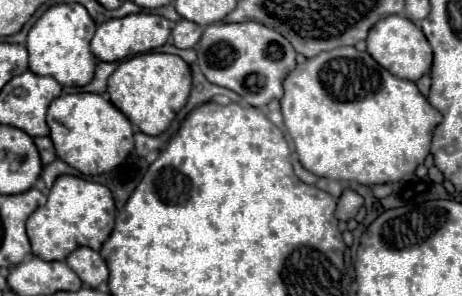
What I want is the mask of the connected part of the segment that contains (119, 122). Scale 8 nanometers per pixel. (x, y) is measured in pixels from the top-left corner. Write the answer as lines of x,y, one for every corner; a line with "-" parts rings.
62,94
60,98
52,100
46,122
58,158
82,172
84,176
114,170
126,160
126,156
134,148
130,120
100,94

